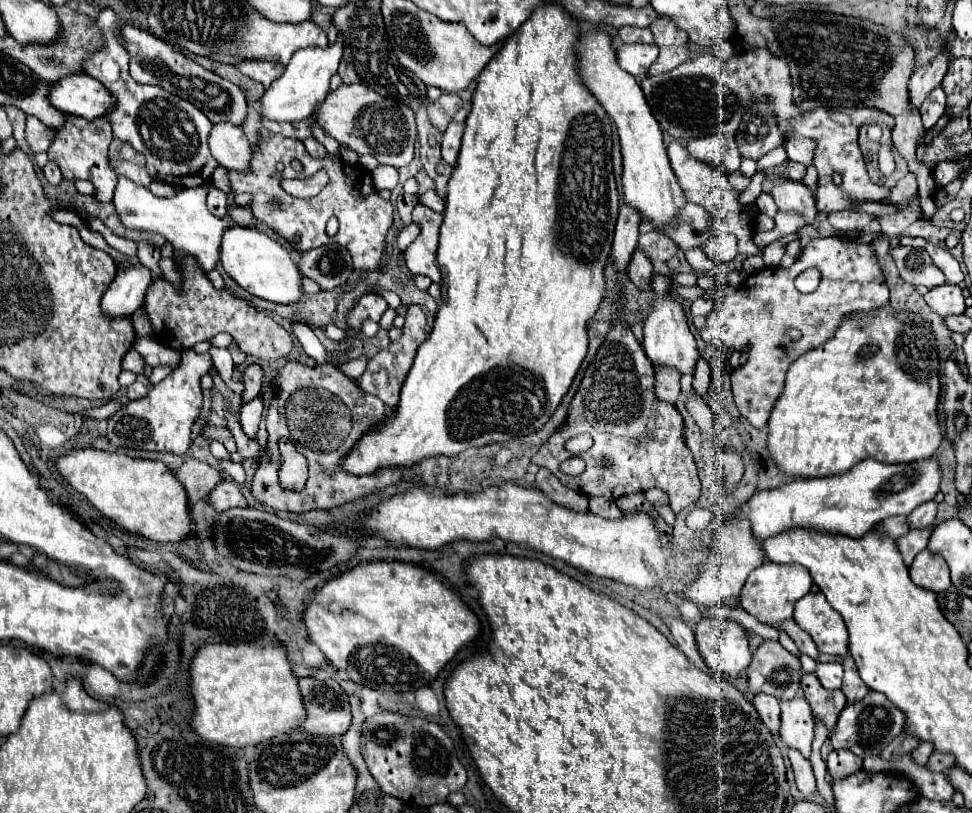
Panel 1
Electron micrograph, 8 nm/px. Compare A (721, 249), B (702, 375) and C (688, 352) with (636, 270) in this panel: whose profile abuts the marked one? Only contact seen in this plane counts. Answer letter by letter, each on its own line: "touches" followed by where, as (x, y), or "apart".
A: apart
B: apart
C: touches (650, 280)

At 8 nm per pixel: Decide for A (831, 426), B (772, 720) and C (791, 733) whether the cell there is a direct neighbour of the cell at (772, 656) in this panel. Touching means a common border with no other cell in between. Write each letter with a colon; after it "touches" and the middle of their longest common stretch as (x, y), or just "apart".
A: apart
B: touches (769, 694)
C: touches (789, 699)

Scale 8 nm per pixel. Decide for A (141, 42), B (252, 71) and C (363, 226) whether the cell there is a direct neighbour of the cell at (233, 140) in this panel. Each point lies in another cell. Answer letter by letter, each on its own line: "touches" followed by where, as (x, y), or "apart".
A: touches (227, 123)
B: apart
C: touches (244, 172)

